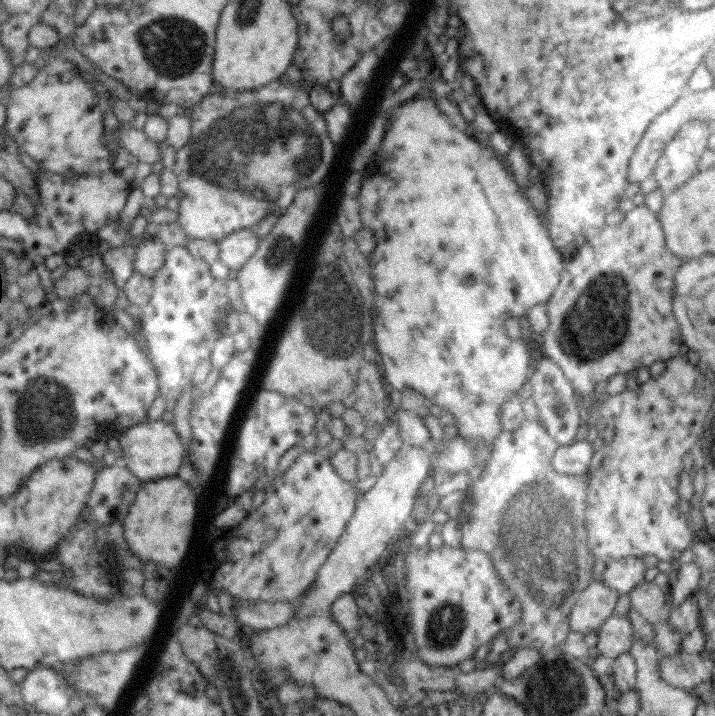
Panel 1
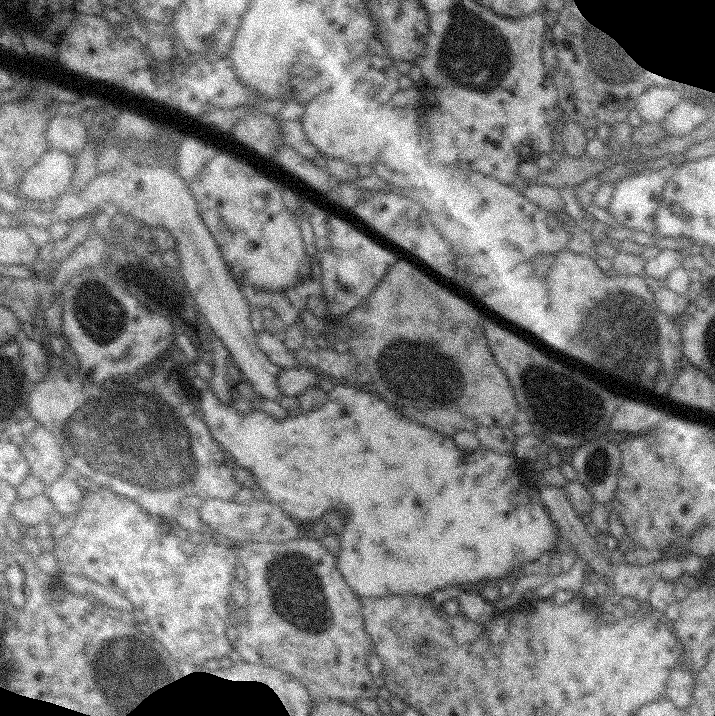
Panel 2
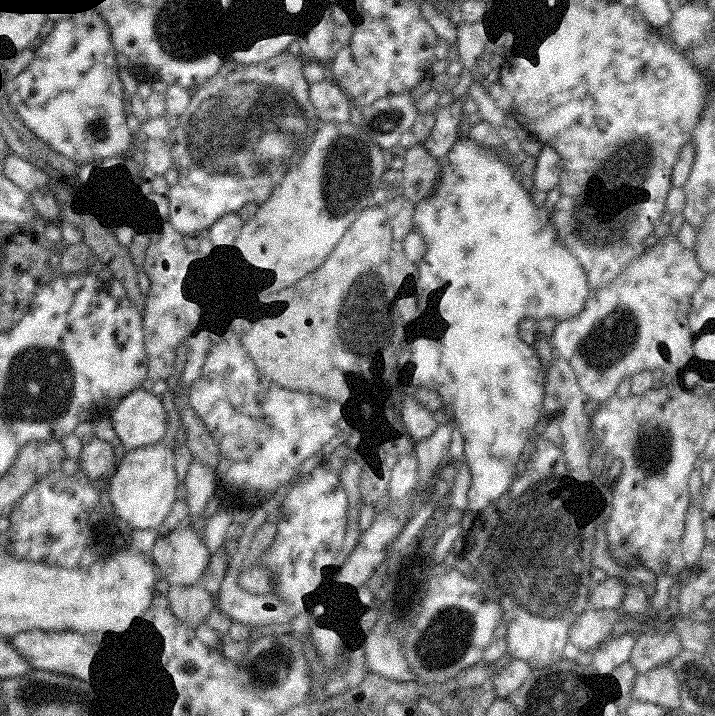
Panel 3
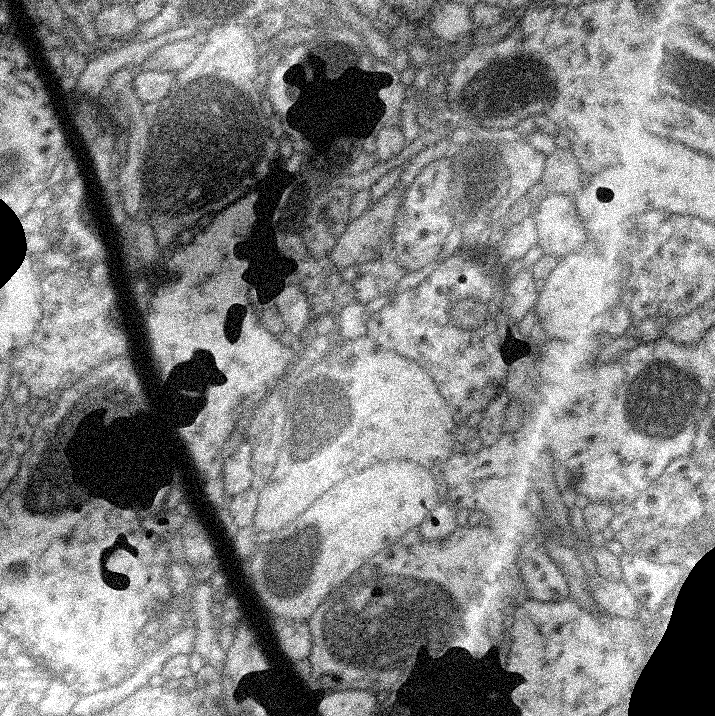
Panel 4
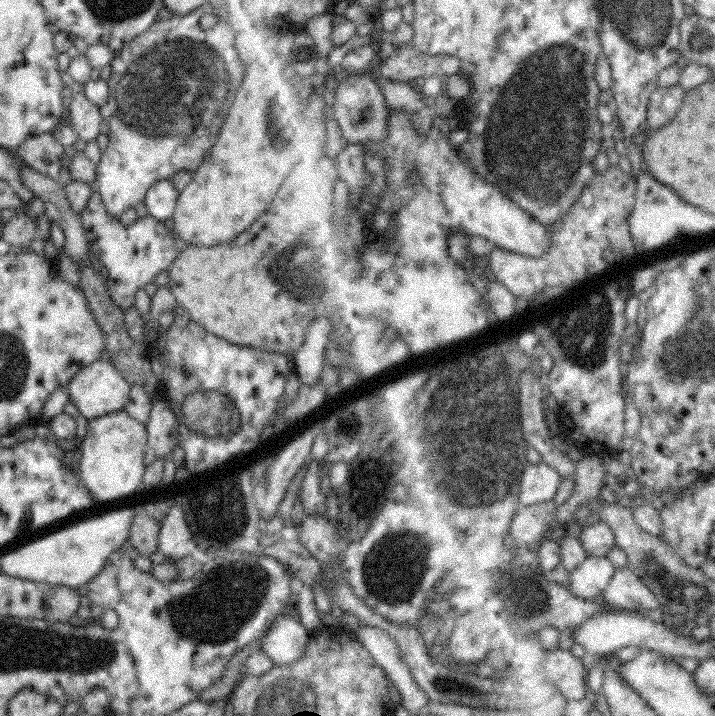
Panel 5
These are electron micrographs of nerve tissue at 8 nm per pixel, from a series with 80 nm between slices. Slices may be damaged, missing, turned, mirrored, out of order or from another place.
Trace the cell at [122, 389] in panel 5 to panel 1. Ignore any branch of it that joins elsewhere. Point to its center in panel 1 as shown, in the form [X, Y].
[153, 451]

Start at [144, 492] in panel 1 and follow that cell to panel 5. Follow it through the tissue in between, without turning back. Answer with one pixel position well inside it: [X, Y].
[113, 466]

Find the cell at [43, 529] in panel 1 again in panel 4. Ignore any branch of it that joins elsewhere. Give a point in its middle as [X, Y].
[688, 328]

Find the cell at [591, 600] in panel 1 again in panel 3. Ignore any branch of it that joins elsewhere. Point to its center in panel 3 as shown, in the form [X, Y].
[593, 627]

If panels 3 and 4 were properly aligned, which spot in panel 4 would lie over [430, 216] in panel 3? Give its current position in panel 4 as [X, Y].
[220, 500]

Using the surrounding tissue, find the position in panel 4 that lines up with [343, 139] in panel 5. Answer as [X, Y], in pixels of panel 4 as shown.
[230, 508]

